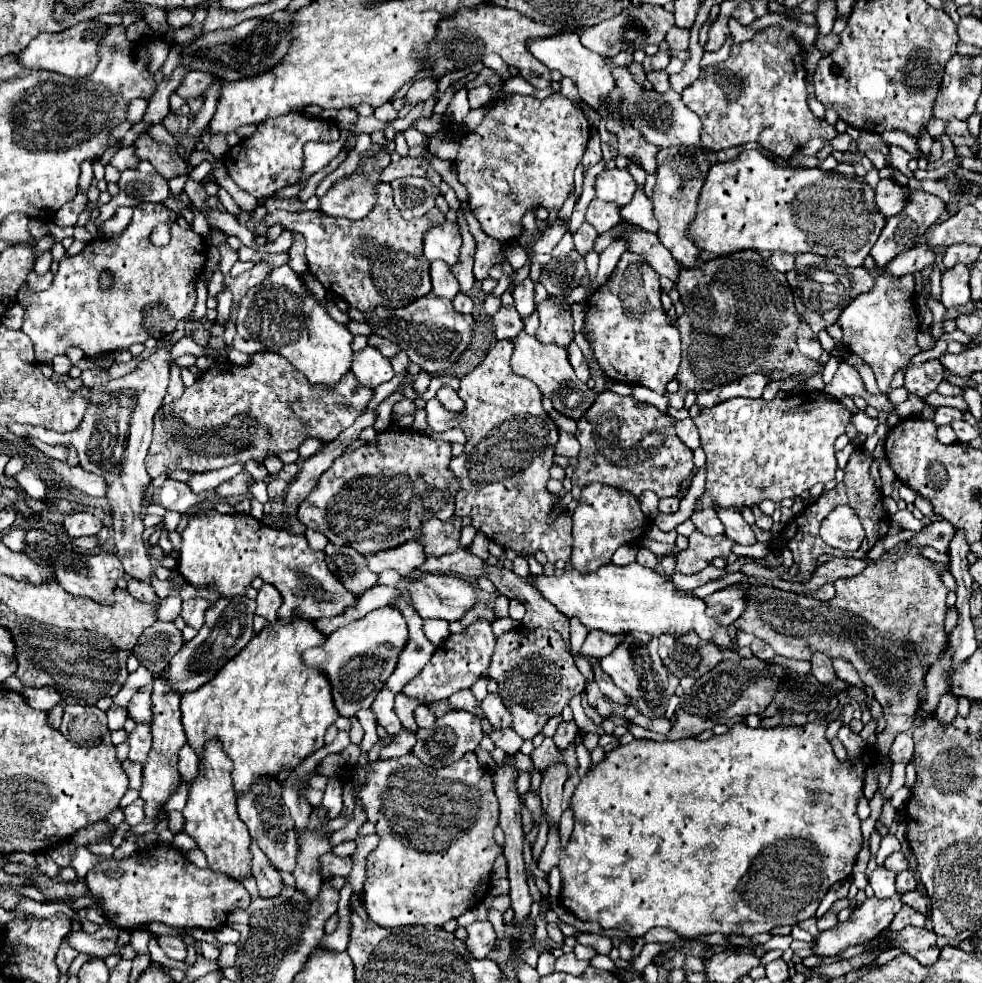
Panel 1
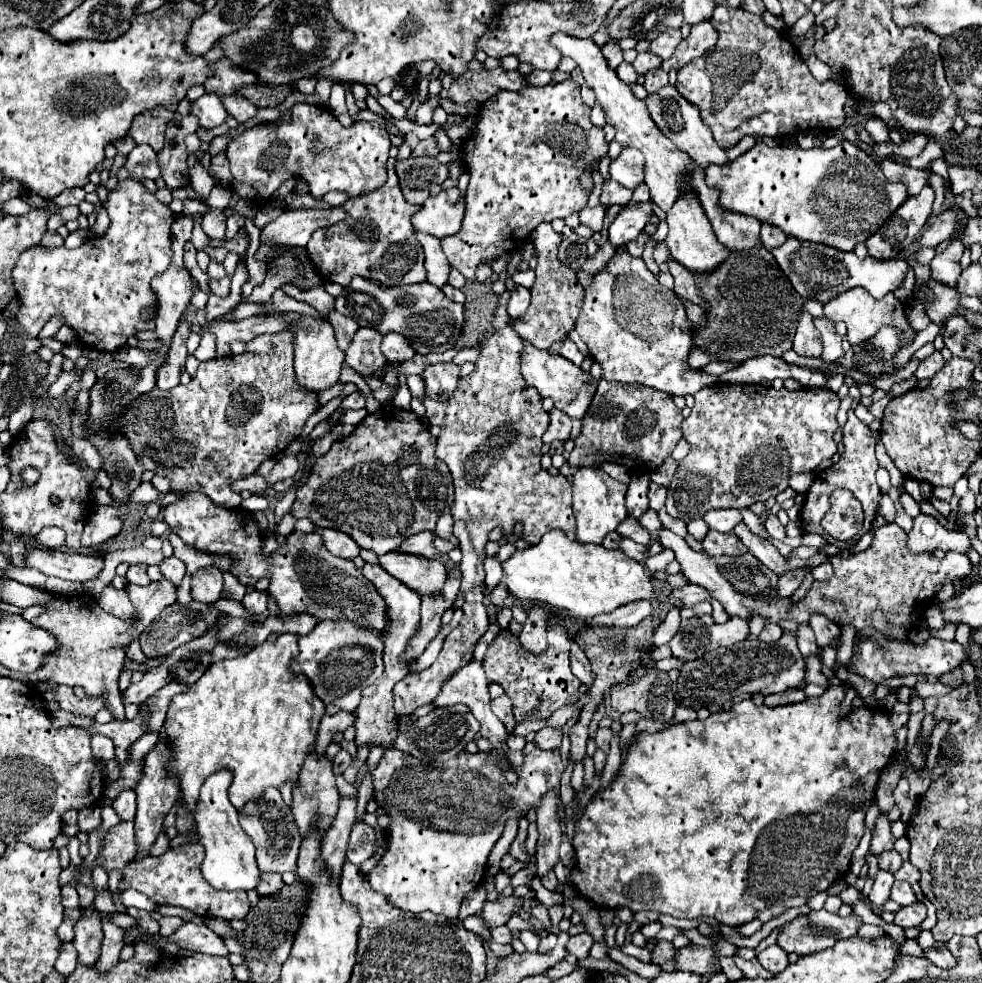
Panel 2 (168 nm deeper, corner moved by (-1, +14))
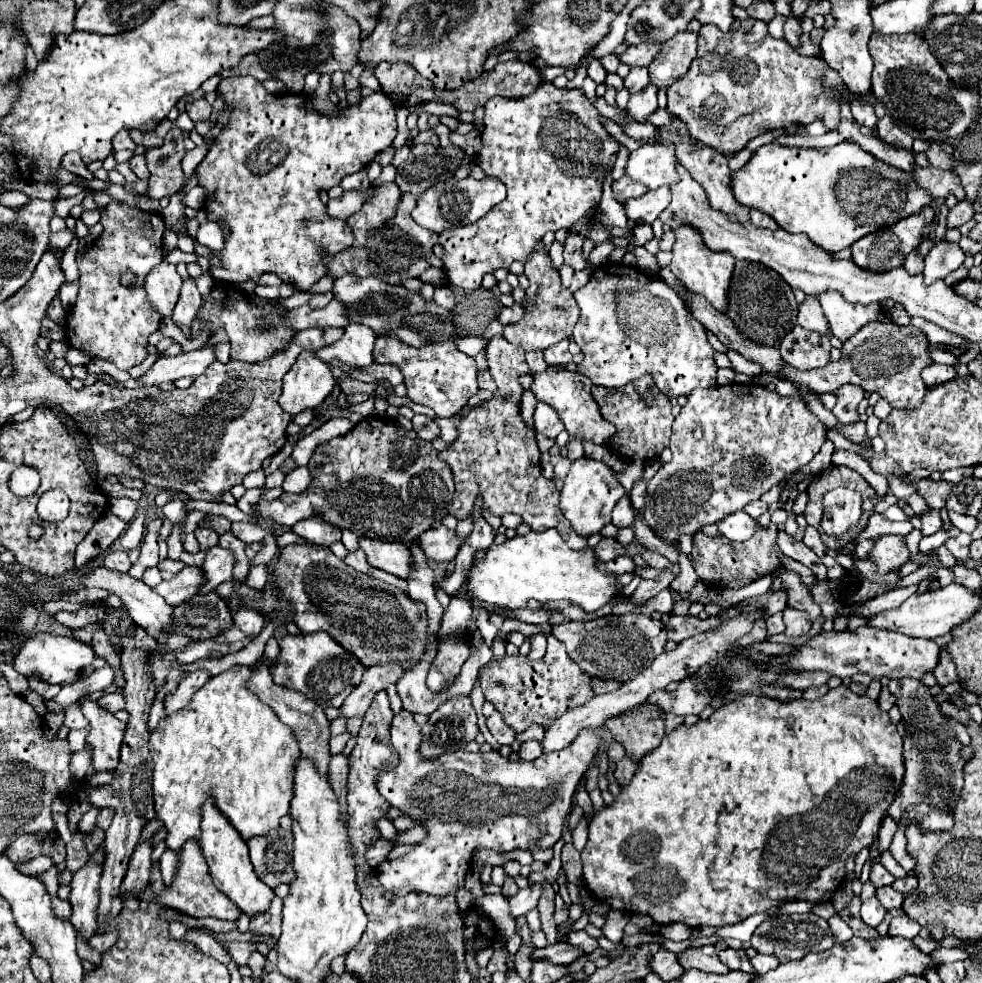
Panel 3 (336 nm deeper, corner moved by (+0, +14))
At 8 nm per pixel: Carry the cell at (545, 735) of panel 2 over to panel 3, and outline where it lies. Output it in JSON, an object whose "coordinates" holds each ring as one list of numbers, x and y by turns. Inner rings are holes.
{"coordinates":[[530,740,530,742,524,742,522,748,518,750,520,758,522,760,536,760,540,754,542,754,542,744,536,742,536,740]]}

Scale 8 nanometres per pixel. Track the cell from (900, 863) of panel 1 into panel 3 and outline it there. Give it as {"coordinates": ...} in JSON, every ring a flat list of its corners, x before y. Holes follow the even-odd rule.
{"coordinates":[[876,862,876,864,872,866,872,870,870,870,870,882,872,882,876,888,890,886,894,880,896,880,896,878,894,878,880,862]]}

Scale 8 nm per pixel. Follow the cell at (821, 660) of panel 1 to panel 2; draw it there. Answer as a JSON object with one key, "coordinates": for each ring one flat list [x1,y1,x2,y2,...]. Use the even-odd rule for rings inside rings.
{"coordinates":[[807,624,797,626,795,640,797,640,797,646,799,646,799,650,801,650,801,654,803,654,803,656,817,654,817,642,815,642,815,634,813,634,813,630,811,630]]}

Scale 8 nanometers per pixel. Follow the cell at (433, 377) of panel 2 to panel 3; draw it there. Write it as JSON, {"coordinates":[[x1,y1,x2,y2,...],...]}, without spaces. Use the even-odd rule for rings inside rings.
{"coordinates":[[382,334,376,338,376,344,374,344,374,362,396,364,404,374,406,396,418,404,432,408,442,418,454,416,468,402,468,398,478,392,476,362,474,358,458,352,454,346,454,340,448,340,442,344,430,344,416,350,406,342,402,342,400,338]]}

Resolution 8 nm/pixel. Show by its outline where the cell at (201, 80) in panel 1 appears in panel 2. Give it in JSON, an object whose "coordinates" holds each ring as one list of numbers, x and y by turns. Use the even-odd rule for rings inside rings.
{"coordinates":[[227,60,215,62,213,70,215,70,215,74,211,78,207,78,203,86,207,92,215,92,217,96,235,94,245,84,257,82,257,78,255,78,255,74,251,74,251,70,239,70,239,66,235,66,235,64,229,66]]}

